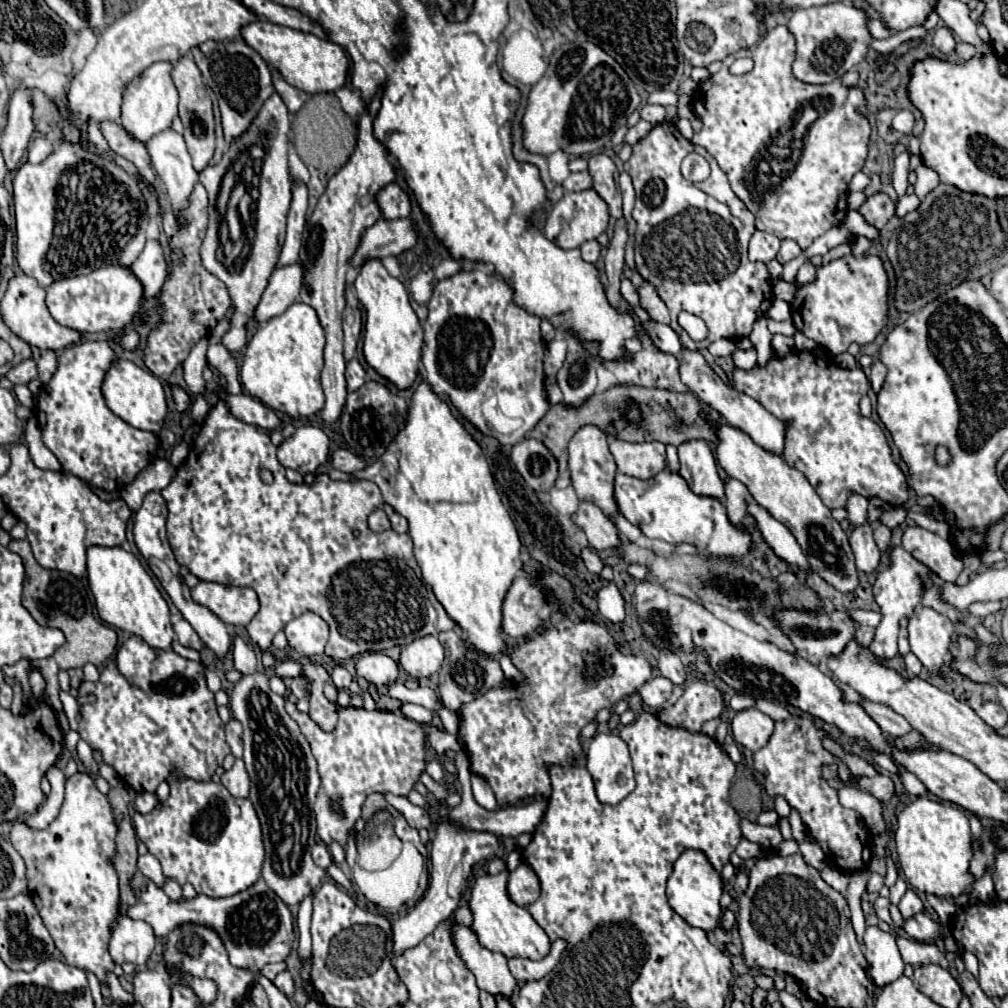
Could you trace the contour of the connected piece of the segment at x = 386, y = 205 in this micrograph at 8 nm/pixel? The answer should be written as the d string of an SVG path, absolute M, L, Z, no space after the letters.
M391 183L391 187L385 187L379 193L379 207L387 219L403 219L411 215L411 199L397 183Z

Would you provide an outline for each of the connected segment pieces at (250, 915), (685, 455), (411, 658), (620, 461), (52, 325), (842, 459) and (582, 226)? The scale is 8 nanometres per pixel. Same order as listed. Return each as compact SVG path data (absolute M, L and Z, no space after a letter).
M137 873L131 879L133 891L137 895L137 905L127 909L127 915L137 921L145 921L153 927L157 937L169 935L173 929L193 923L213 929L221 939L229 953L231 965L239 969L251 969L259 971L267 963L281 963L289 955L289 951L295 945L295 931L293 931L293 919L287 909L287 905L267 887L267 883L259 877L255 885L249 889L223 897L223 899L211 899L207 895L197 895L193 901L175 903L171 901L163 889L159 889L151 879Z
M689 441L679 445L679 475L687 481L689 489L701 497L713 497L725 503L723 481L717 473L715 457L705 441Z
M427 635L421 639L411 641L399 657L399 665L415 675L415 679L429 677L429 673L437 673L443 663L443 645L437 641L435 635Z
M613 439L609 445L617 469L637 479L651 479L667 467L667 455L663 443L627 443Z
M17 271L15 277L13 277L13 279L9 281L9 285L7 285L7 291L5 291L3 299L1 299L1 317L3 317L5 325L7 325L19 339L23 339L25 343L29 343L31 347L37 347L37 349L41 349L41 351L43 351L43 349L61 351L61 349L65 349L67 345L79 341L79 337L81 337L81 333L71 331L71 329L67 329L67 327L61 327L59 323L55 323L55 321L51 319L51 315L49 315L49 311L47 311L47 307L45 307L45 289L39 287L39 283L37 283L33 277L25 275L25 273L21 273L21 271Z
M793 351L787 357L773 357L771 363L761 369L755 367L751 371L735 369L735 389L753 397L761 403L771 415L775 415L781 423L785 423L785 449L783 459L799 469L823 499L829 509L845 507L851 495L863 495L865 499L879 497L889 505L903 505L911 495L913 489L907 483L905 473L893 461L891 447L883 429L873 421L859 413L859 399L869 391L869 379L861 369L843 369L829 359L815 357L813 353Z
M587 189L579 193L565 193L563 199L557 205L553 205L543 223L543 235L561 249L577 249L581 243L593 241L601 233L605 233L607 225L609 225L607 203L593 189Z

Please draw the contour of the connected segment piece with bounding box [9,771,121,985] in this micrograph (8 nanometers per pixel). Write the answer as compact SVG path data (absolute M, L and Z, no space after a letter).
M75 773L65 783L65 801L57 819L47 829L31 829L15 821L9 841L27 867L27 895L33 899L55 947L69 965L91 971L107 985L107 973L115 969L109 955L111 927L119 919L119 875L113 859L117 855L117 821L113 809L89 773Z

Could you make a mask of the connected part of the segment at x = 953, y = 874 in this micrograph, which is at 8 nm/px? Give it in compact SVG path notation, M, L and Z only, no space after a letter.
M919 797L897 815L895 849L899 855L905 879L917 893L931 893L953 899L973 885L975 877L969 871L973 859L973 837L965 813L949 803L937 803L929 797Z

